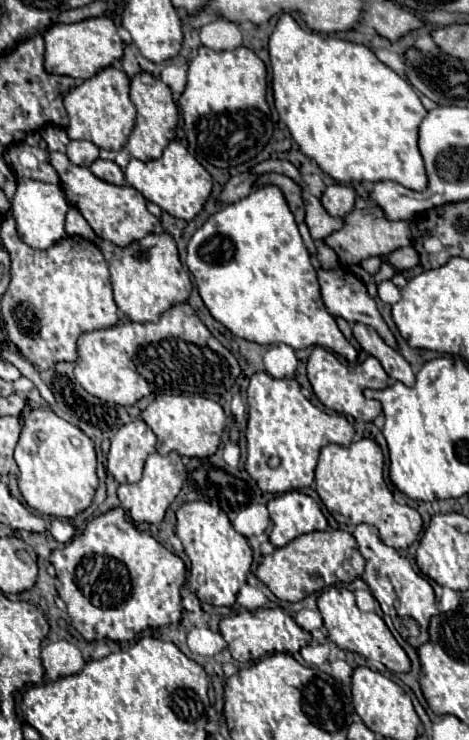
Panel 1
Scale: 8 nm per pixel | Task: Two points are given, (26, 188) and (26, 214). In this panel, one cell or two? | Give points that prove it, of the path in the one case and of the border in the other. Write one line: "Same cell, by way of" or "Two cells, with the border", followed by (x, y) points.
Same cell, by way of (30, 214)

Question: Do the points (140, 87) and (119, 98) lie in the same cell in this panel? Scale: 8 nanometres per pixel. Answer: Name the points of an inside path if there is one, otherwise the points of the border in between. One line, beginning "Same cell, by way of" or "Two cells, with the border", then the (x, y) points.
Two cells, with the border (126, 148), (126, 145), (129, 141), (129, 136), (131, 135), (131, 132), (133, 131), (136, 122), (136, 106), (130, 97), (130, 79)

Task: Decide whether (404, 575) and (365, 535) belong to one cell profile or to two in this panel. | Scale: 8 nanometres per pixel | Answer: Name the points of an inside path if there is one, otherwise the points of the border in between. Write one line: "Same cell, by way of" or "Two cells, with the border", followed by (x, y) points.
Same cell, by way of (387, 556)

